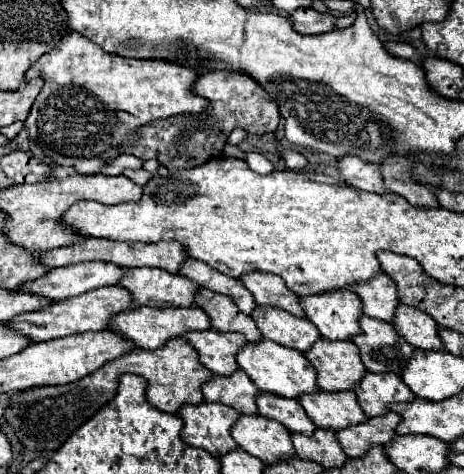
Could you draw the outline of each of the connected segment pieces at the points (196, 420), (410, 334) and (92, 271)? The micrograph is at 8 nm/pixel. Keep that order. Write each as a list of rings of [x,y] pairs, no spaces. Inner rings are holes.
[[[203,401],[201,405],[185,405],[179,411],[179,417],[185,423],[181,437],[187,445],[205,449],[213,457],[221,457],[231,449],[237,449],[231,429],[241,417],[239,411],[219,403]]]
[[[401,305],[395,313],[393,327],[405,341],[409,341],[417,349],[445,351],[445,345],[439,339],[439,325],[433,321],[431,315],[415,307]]]
[[[91,261],[79,265],[65,265],[51,269],[45,277],[23,283],[21,289],[39,293],[51,299],[69,299],[87,291],[117,285],[125,275],[125,269],[105,261]]]

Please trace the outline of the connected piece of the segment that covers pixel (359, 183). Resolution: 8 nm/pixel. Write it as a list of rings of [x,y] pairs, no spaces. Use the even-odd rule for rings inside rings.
[[[339,157],[337,159],[337,171],[343,179],[343,183],[351,185],[351,187],[359,187],[363,191],[375,191],[375,193],[383,193],[387,191],[383,187],[381,175],[379,175],[379,167],[377,165],[369,165],[365,161],[361,161],[359,157]]]

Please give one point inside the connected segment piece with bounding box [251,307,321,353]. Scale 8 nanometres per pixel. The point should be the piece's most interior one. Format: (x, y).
(275, 324)

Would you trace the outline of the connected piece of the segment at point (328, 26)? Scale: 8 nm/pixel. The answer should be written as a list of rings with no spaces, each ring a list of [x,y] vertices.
[[[301,7],[291,15],[295,31],[303,35],[319,35],[335,29],[335,21],[339,17],[333,13],[317,13],[313,7]]]

